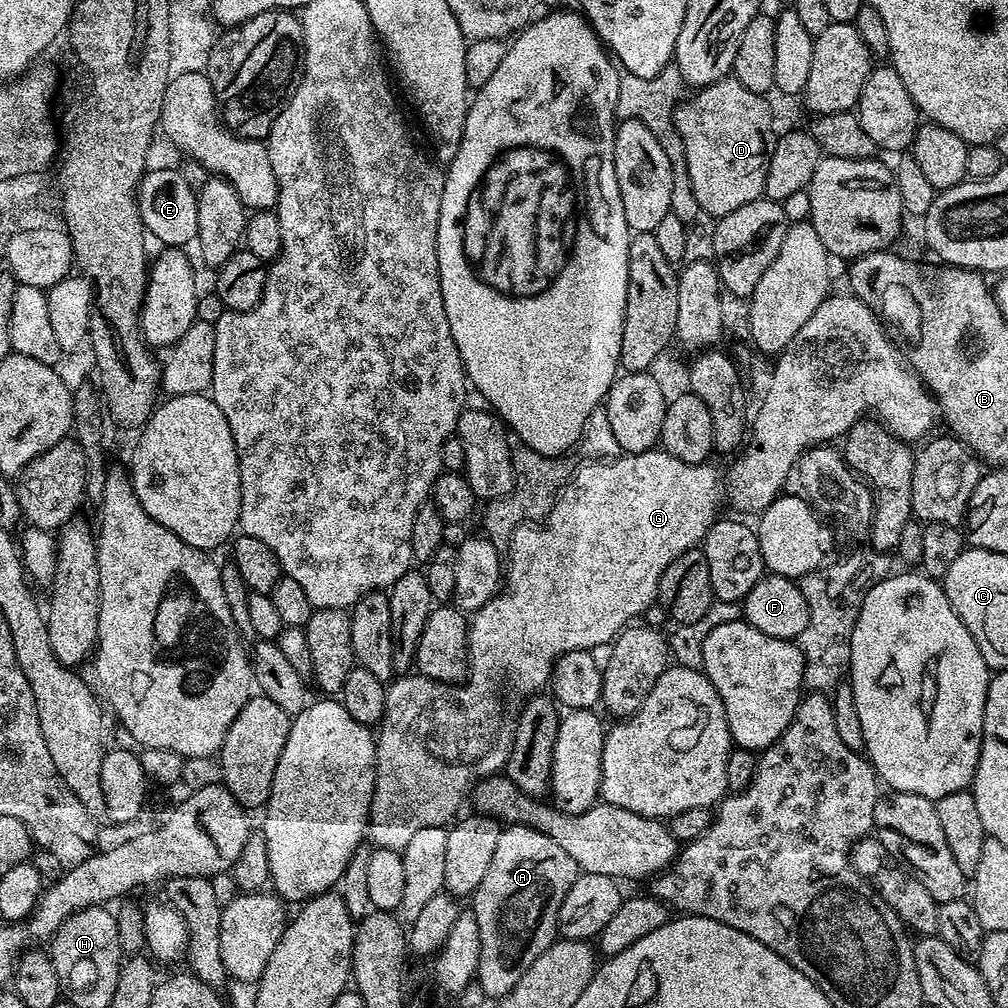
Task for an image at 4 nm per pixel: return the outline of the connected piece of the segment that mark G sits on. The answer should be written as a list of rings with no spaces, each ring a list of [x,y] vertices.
[[[663,450],[633,452],[620,454],[617,457],[617,460],[600,458],[595,462],[581,463],[573,472],[571,480],[560,491],[560,495],[556,497],[554,506],[543,523],[539,526],[532,522],[520,524],[512,531],[512,535],[508,537],[506,549],[506,579],[492,600],[486,602],[486,606],[482,606],[470,616],[466,649],[466,679],[463,682],[443,684],[437,680],[431,680],[429,676],[404,674],[387,685],[384,718],[379,721],[378,731],[375,733],[376,781],[372,795],[372,809],[368,811],[367,835],[375,847],[403,850],[406,842],[410,842],[410,838],[414,838],[418,830],[445,827],[457,815],[455,812],[459,810],[460,803],[466,800],[473,787],[488,776],[497,775],[507,765],[508,752],[512,748],[516,718],[520,715],[520,709],[531,697],[543,693],[549,687],[552,667],[556,665],[556,659],[574,650],[587,652],[597,650],[596,648],[602,647],[603,644],[604,647],[611,645],[625,628],[640,618],[635,616],[642,615],[651,604],[657,603],[658,582],[662,574],[666,574],[666,566],[670,566],[674,558],[703,545],[704,536],[718,519],[716,511],[720,508],[720,500],[722,504],[722,472],[719,472],[712,462],[687,464]]]

